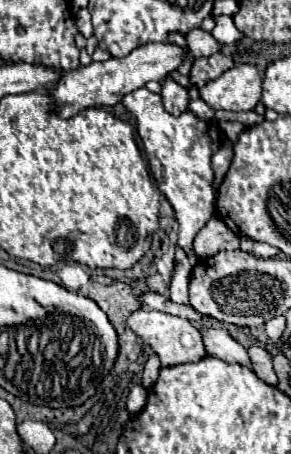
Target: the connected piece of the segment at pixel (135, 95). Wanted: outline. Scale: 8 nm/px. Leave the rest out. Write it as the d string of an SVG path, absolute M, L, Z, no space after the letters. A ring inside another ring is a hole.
M137 89L129 95L125 95L123 105L127 111L131 111L137 117L137 131L145 147L145 155L149 159L151 173L159 185L159 189L165 193L169 203L175 209L175 219L179 223L179 241L175 249L175 275L171 279L169 297L173 303L189 305L189 275L195 261L193 253L193 237L197 231L213 217L213 171L211 171L211 157L213 157L213 141L209 135L209 127L217 127L213 121L205 121L197 117L191 111L185 111L181 115L169 115L163 109L161 97L157 93L151 93L149 89Z

